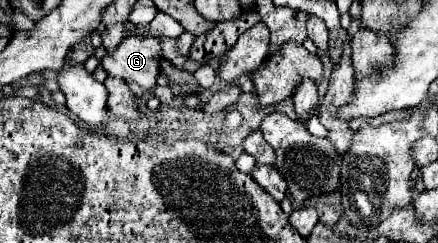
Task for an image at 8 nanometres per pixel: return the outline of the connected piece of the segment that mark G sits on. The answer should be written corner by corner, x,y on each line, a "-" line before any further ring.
129,36
113,54
105,54
101,66
109,72
109,76
135,82
143,90
153,92
159,76
159,58
161,46
157,38

